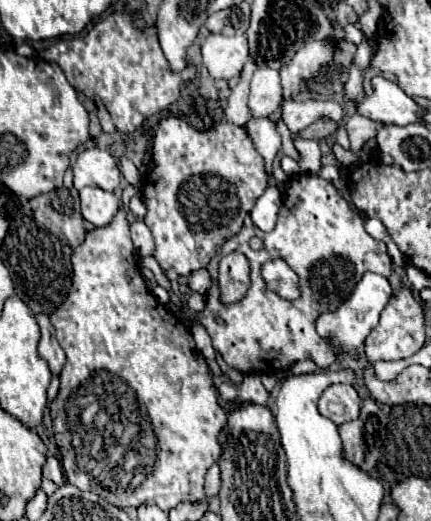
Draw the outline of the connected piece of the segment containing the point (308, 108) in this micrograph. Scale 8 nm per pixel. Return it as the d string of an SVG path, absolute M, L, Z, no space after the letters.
M306 99L306 101L284 101L282 103L282 121L288 125L292 133L300 133L302 129L312 125L320 117L328 117L338 123L342 119L342 107L332 99L328 101Z

